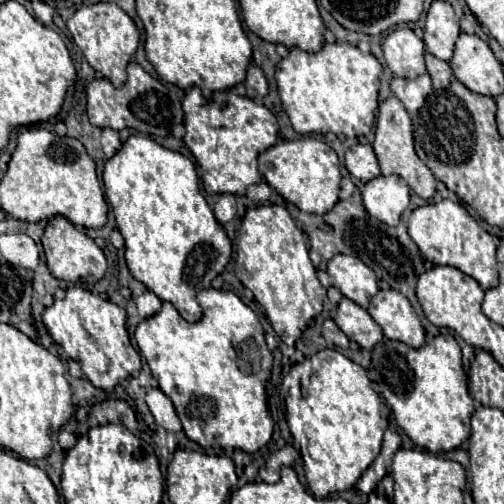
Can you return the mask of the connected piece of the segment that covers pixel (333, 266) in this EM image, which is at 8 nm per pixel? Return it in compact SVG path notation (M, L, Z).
M336 254L328 262L328 276L336 290L362 308L366 308L378 292L378 280L372 268L354 256Z

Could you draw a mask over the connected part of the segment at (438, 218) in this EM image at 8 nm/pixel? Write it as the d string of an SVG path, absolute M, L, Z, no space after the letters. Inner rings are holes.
M442 200L438 204L416 208L408 220L408 234L416 242L420 252L426 256L426 260L462 270L464 274L472 276L482 290L496 288L498 284L496 240L478 226L478 222L466 212L462 204Z

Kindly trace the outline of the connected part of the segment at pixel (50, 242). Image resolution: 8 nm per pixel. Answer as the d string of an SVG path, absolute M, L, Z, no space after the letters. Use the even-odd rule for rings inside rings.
M54 216L48 222L44 236L42 236L42 246L44 246L48 270L58 280L66 280L66 282L72 282L78 286L92 286L106 274L108 264L106 264L104 252L96 246L96 242L90 236L80 232L64 216Z

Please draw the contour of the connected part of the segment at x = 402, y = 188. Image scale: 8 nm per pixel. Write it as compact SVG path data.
M378 176L376 180L366 182L362 200L370 216L388 226L398 226L400 216L410 202L410 188L400 176Z

